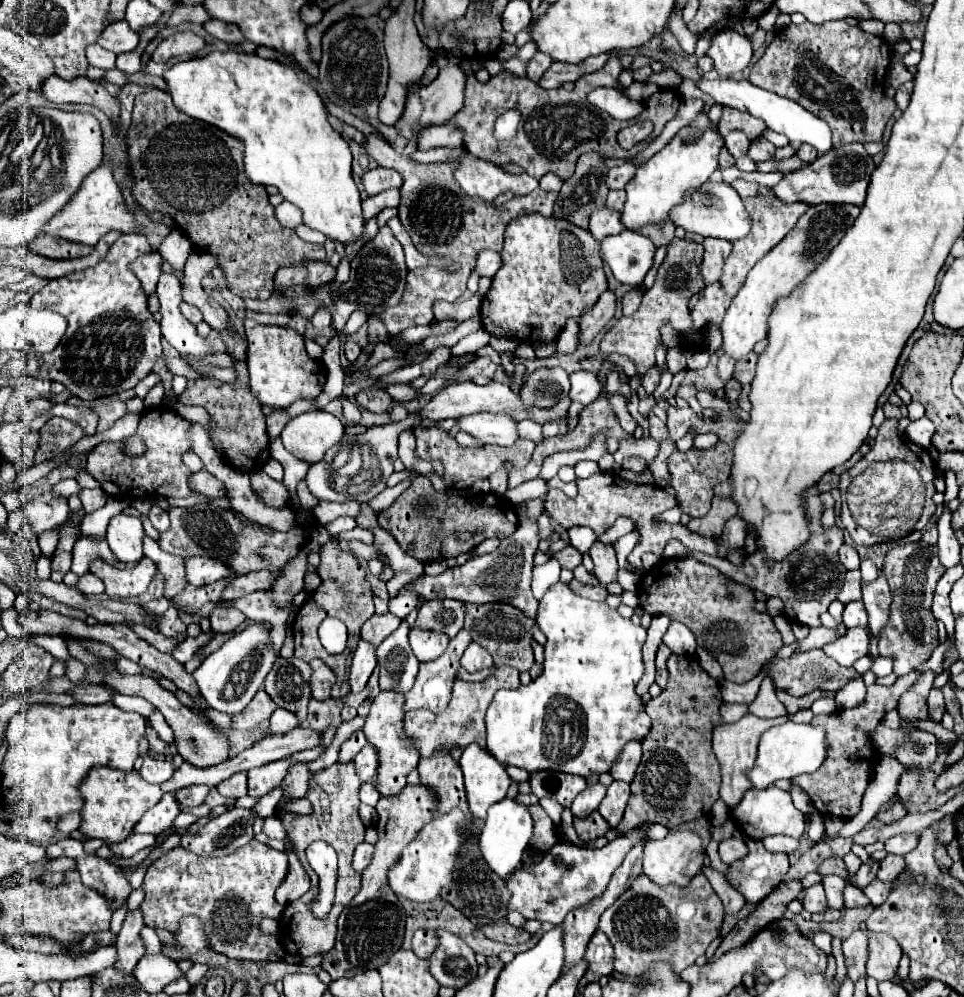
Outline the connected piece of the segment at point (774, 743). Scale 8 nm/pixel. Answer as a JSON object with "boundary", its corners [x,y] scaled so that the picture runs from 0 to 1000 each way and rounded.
{"boundary":[[[813,724],[809,728],[803,728],[790,736],[790,742],[786,746],[786,760],[784,768],[776,774],[782,790],[795,790],[803,786],[805,782],[822,782],[824,778],[846,774],[853,764],[857,762],[859,746],[857,746],[857,732],[853,728],[842,726],[826,726],[826,724]]]}

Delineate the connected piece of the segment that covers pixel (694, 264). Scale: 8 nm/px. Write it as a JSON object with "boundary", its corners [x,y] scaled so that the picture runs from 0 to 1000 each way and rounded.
{"boundary":[[[699,239],[693,245],[691,259],[680,273],[678,287],[666,297],[664,309],[656,317],[645,317],[629,333],[629,337],[622,343],[622,351],[627,355],[641,353],[641,355],[654,357],[662,367],[662,377],[666,377],[672,369],[676,369],[680,365],[678,353],[680,353],[680,347],[685,343],[685,331],[683,329],[689,323],[695,323],[701,329],[701,333],[707,335],[718,325],[718,317],[716,317],[716,311],[714,311],[714,301],[716,301],[718,295],[722,295],[730,289],[726,273],[724,273],[726,265],[728,265],[728,245],[722,245],[722,243],[712,241],[712,239],[710,241]]]}

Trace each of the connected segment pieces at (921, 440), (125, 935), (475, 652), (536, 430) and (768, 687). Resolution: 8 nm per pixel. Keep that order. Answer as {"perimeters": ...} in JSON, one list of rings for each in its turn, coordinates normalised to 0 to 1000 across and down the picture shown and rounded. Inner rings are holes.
{"perimeters":[[[[961,417],[950,423],[944,423],[944,427],[940,429],[940,439],[952,445],[954,449],[965,449],[967,435],[969,435],[969,425]]],[[[141,913],[139,917],[131,919],[127,933],[122,937],[120,943],[120,951],[122,951],[122,963],[116,969],[122,975],[137,975],[139,969],[143,967],[143,963],[149,959],[149,947],[145,943],[145,931],[149,929],[147,923],[147,915]]],[[[488,646],[488,648],[483,650],[477,666],[479,666],[479,670],[481,670],[483,674],[496,674],[496,672],[508,670],[512,664],[510,664],[510,658],[508,658],[502,650],[498,650],[496,646]]],[[[541,421],[541,423],[537,423],[537,433],[539,433],[539,439],[552,441],[554,445],[560,445],[564,441],[564,437],[562,437],[562,425],[558,425],[554,421]]],[[[799,680],[790,682],[788,694],[784,698],[784,702],[776,708],[776,714],[780,714],[782,718],[790,718],[790,720],[803,720],[803,718],[817,718],[815,710],[809,706],[809,702],[805,700],[805,692],[801,688]]]]}

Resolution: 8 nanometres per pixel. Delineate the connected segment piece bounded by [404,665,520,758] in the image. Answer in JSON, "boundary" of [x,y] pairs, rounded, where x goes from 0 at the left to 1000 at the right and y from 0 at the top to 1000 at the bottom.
{"boundary":[[[527,667],[517,668],[502,684],[481,684],[473,682],[469,690],[469,702],[461,714],[450,718],[446,712],[429,712],[419,718],[419,734],[421,740],[429,744],[436,758],[446,760],[452,752],[469,752],[471,748],[483,750],[485,746],[494,744],[504,752],[504,728],[502,716],[519,690],[537,690],[539,688],[539,674]]]}

